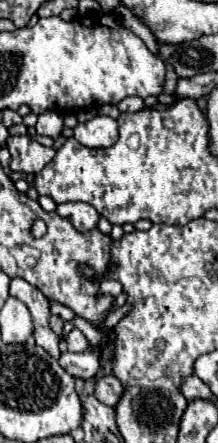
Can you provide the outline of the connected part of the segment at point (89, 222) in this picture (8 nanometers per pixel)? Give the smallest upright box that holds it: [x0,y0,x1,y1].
[56,203,100,233]

